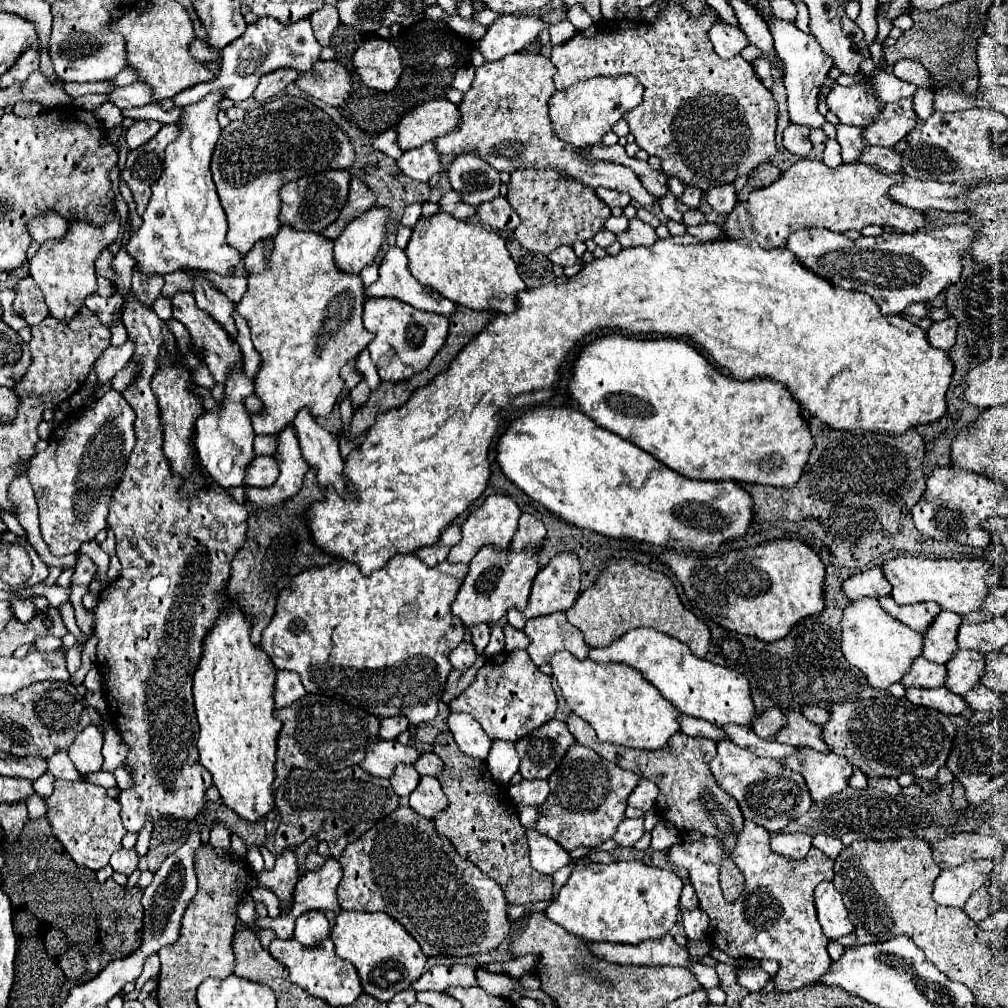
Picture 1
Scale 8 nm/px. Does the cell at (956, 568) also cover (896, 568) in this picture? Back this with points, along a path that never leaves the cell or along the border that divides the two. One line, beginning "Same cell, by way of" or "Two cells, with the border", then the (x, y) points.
Same cell, by way of (908, 576)

